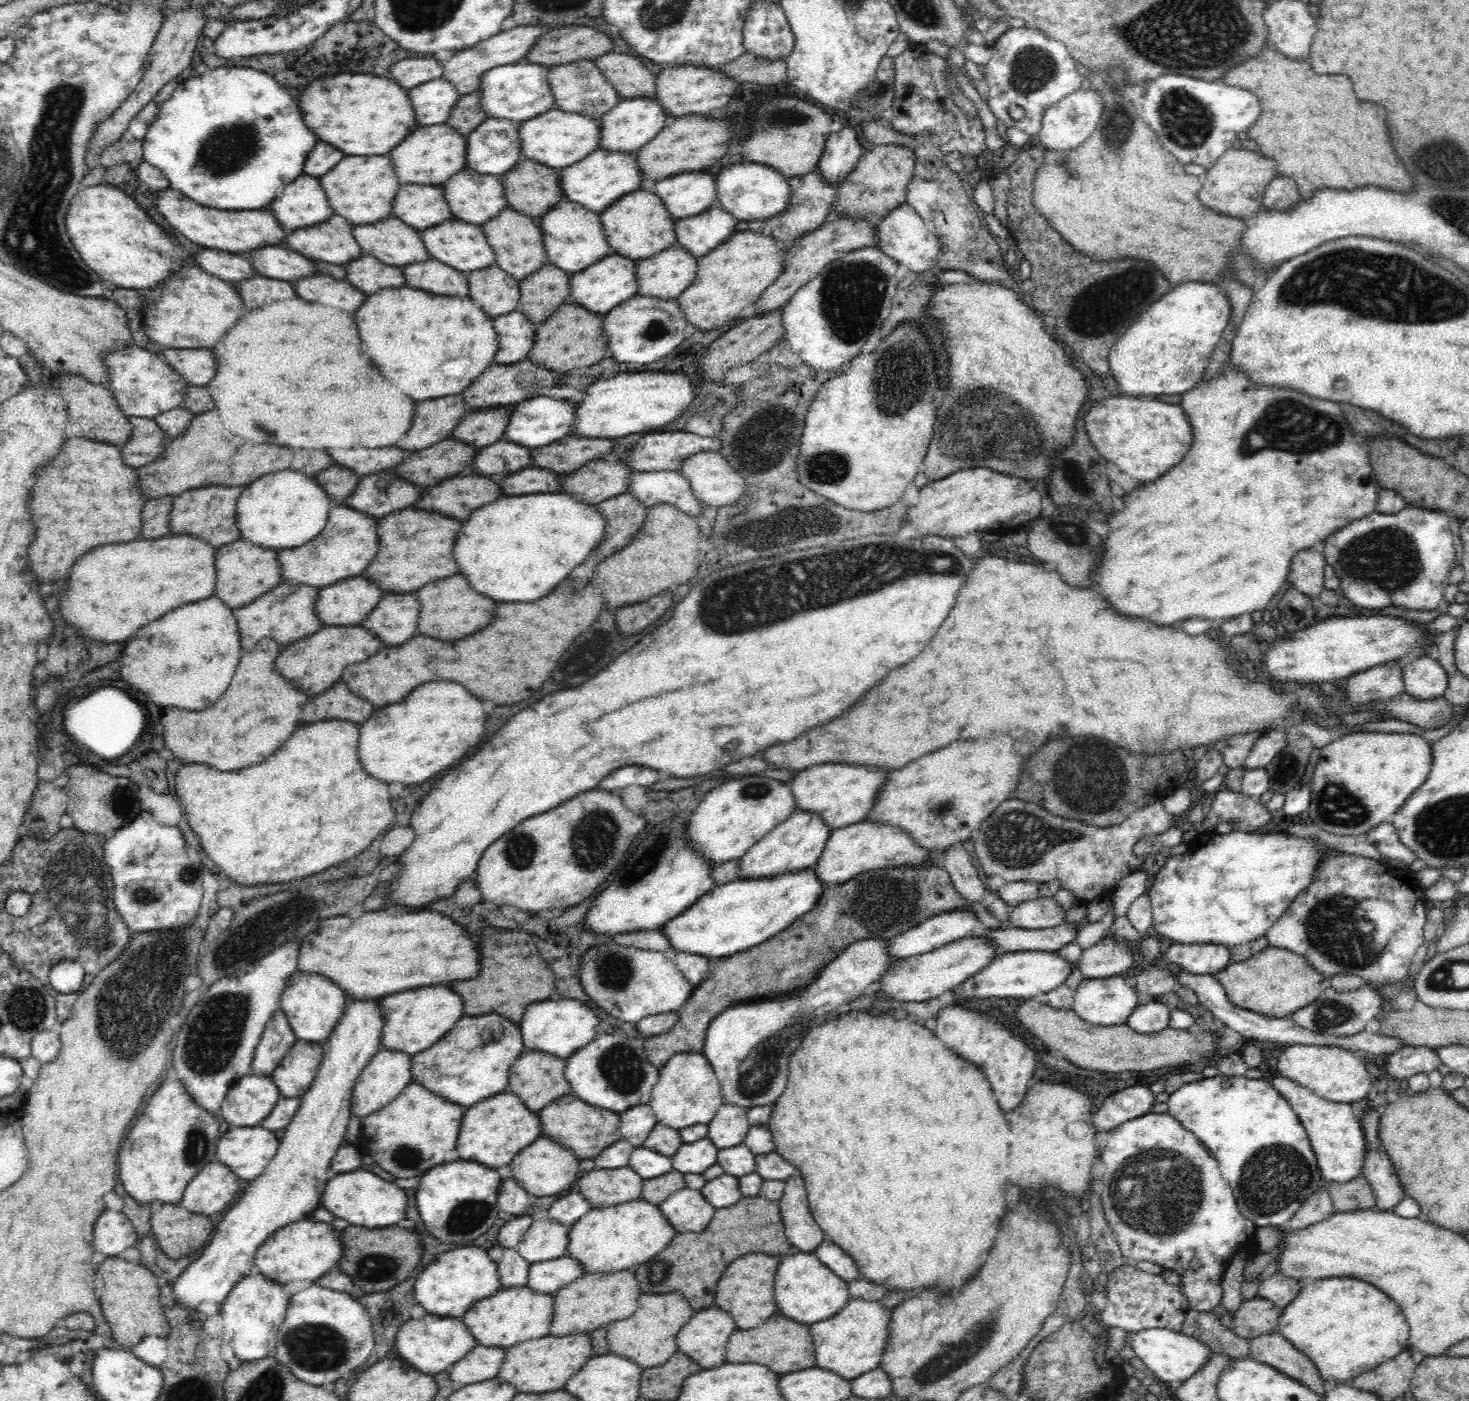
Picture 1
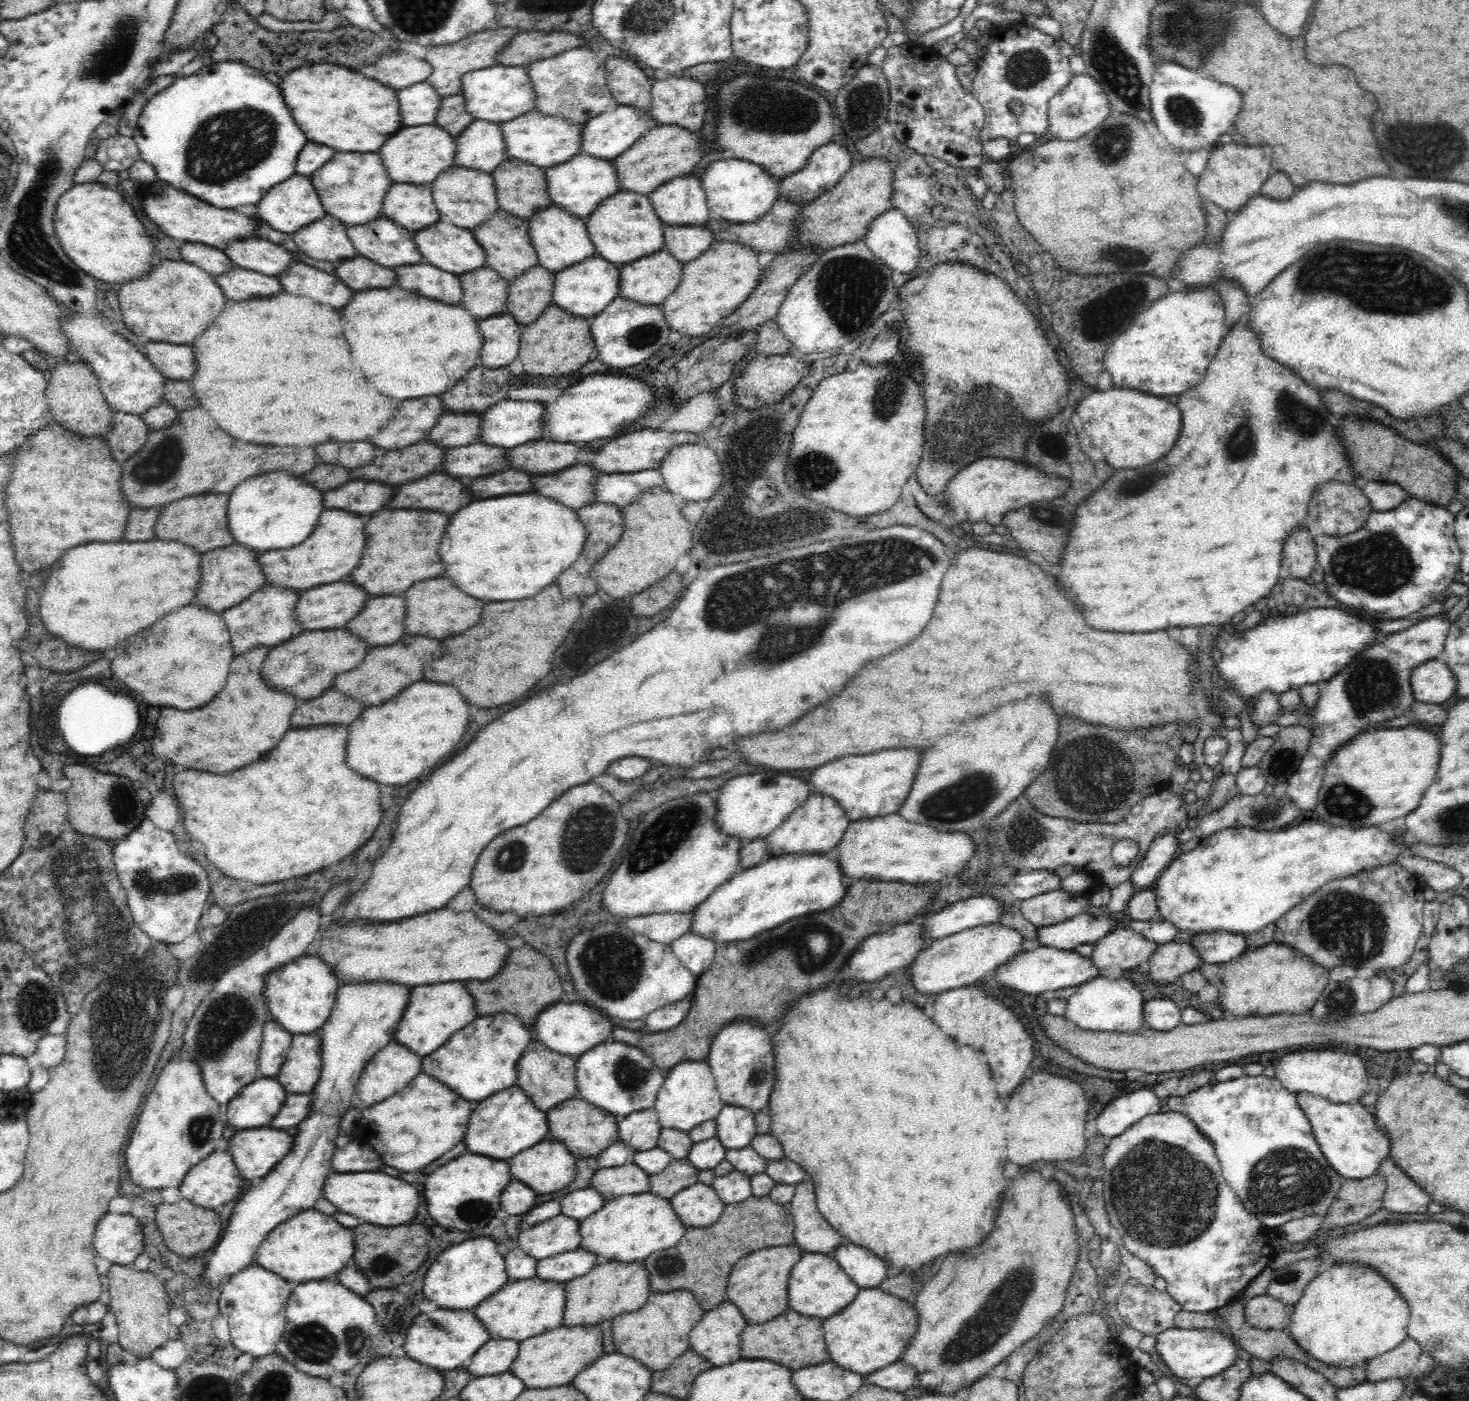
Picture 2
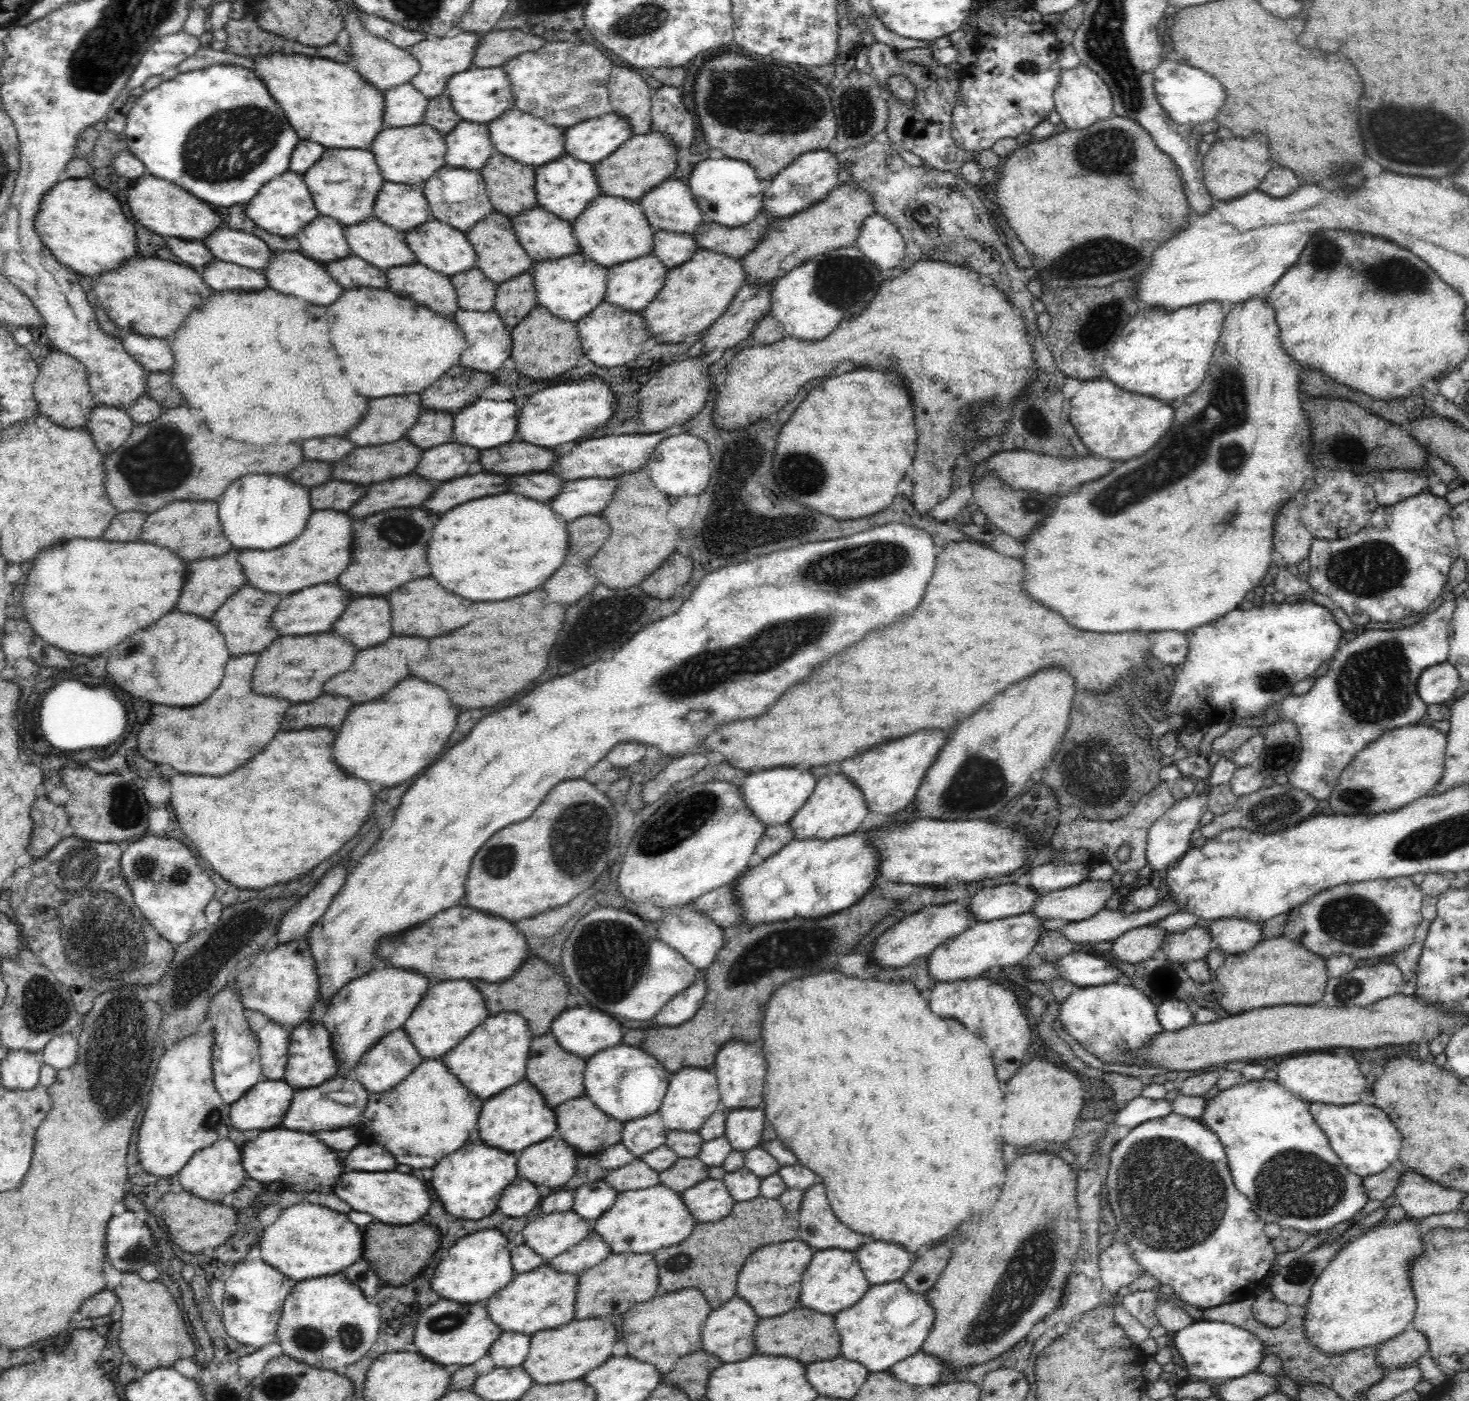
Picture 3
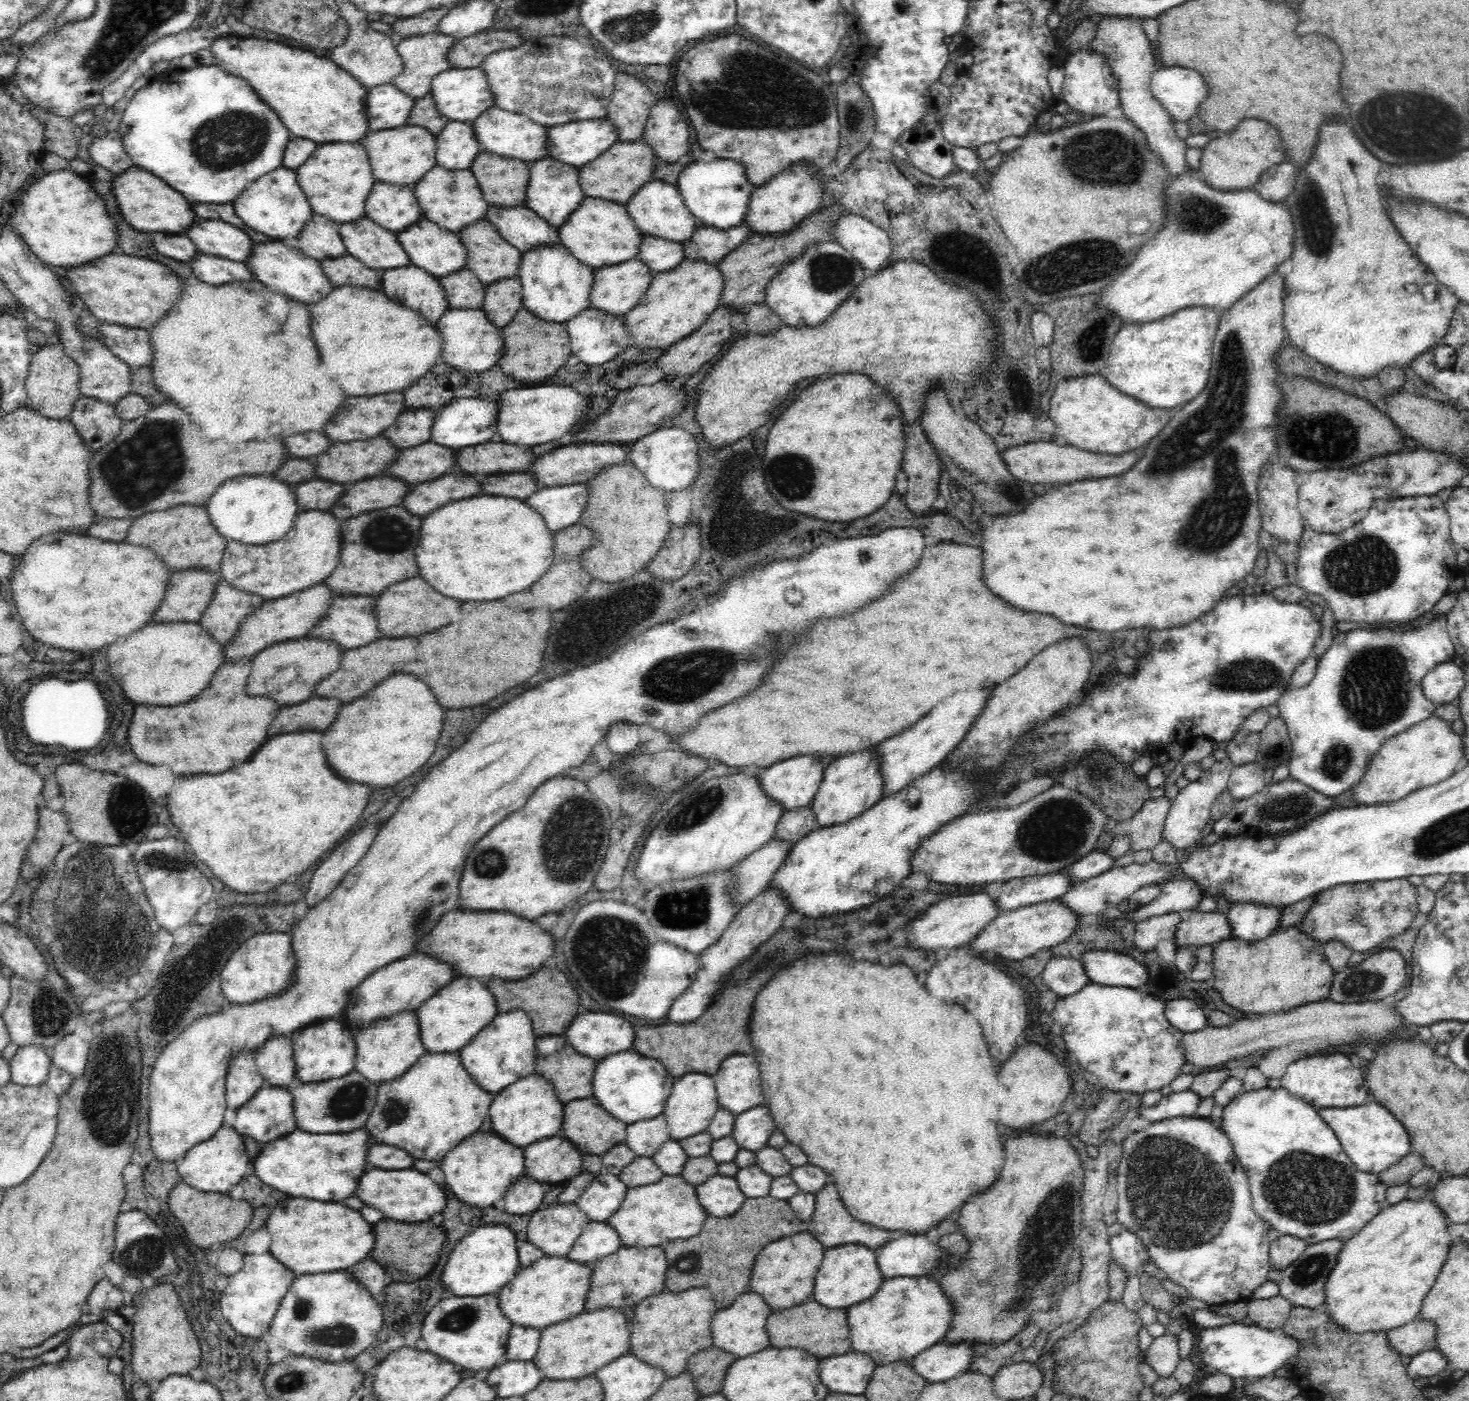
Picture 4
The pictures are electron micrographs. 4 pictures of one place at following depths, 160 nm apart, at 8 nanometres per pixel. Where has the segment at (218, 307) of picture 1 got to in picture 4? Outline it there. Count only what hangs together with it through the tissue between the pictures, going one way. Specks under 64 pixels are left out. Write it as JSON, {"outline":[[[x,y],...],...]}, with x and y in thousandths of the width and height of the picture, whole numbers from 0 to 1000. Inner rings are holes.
{"outline":[[[76,181],[42,195],[46,197],[44,200],[46,206],[56,213],[59,221],[67,228],[74,231],[94,233],[98,236],[102,236],[108,228],[110,228],[124,208],[124,200],[118,196],[118,193],[108,186],[84,181]]]}

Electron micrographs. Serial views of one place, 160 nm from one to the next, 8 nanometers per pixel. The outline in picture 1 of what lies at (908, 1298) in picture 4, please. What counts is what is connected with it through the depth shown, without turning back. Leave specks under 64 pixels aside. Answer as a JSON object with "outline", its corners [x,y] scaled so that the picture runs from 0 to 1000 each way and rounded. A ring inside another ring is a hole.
{"outline":[[[578,927],[572,936],[550,946],[550,951],[554,960],[554,975],[566,979],[578,986],[598,976],[598,972],[602,966],[604,938],[606,934],[599,929]]]}

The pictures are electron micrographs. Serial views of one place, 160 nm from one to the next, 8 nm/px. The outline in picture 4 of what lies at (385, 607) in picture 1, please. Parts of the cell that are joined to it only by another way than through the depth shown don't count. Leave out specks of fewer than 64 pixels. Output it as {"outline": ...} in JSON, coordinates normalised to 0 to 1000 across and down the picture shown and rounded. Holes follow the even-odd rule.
{"outline":[[[242,425],[242,427],[226,427],[226,433],[219,441],[219,444],[210,451],[210,454],[215,455],[222,455],[230,458],[233,463],[242,463],[242,461],[249,461],[257,455],[257,448],[256,448],[256,440],[255,440],[255,433],[256,427],[251,425]]]}

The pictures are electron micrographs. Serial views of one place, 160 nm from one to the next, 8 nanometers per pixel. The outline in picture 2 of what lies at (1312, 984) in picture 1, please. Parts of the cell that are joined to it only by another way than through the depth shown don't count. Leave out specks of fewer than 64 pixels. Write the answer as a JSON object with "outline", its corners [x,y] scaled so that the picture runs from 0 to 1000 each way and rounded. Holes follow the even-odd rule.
{"outline":[[[866,671],[860,676],[848,679],[845,682],[830,689],[818,687],[816,693],[821,697],[823,702],[829,706],[829,715],[833,721],[843,724],[844,726],[863,725],[863,724],[888,724],[896,717],[896,712],[900,710],[905,702],[905,692],[894,687],[892,683],[885,679]]]}

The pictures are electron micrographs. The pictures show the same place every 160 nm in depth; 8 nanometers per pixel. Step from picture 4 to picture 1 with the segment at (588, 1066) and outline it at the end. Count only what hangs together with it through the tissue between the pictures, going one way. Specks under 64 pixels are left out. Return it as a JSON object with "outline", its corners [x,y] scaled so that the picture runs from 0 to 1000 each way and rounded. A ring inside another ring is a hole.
{"outline":[[[358,749],[346,764],[346,778],[353,782],[363,794],[366,794],[373,787],[389,780],[388,774],[384,769],[385,757],[378,755],[366,749]]]}

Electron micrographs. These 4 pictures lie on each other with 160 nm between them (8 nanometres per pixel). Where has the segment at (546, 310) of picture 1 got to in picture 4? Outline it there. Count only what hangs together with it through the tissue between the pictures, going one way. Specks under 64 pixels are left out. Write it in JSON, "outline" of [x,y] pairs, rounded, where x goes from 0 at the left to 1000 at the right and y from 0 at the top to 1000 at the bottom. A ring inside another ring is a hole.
{"outline":[[[354,198],[340,200],[332,203],[328,222],[340,235],[349,230],[356,219],[356,206]]]}

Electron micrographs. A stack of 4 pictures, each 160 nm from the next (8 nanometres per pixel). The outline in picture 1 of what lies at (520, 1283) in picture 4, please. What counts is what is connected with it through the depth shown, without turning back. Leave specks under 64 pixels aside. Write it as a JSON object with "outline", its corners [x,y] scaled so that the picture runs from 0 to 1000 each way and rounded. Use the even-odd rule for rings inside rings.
{"outline":[[[358,918],[340,920],[338,924],[321,931],[315,938],[314,943],[324,959],[345,963],[355,958],[373,954],[376,932],[376,924],[364,923]]]}

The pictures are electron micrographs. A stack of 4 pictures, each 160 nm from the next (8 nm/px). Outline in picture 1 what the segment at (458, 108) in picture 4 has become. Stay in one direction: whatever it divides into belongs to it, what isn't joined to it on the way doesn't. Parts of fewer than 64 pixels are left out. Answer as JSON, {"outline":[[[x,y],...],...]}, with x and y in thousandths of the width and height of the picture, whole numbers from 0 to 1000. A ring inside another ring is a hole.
{"outline":[[[360,44],[349,45],[332,50],[327,57],[327,78],[333,84],[344,84],[353,88],[368,83],[378,74],[373,59],[374,51],[373,48]]]}

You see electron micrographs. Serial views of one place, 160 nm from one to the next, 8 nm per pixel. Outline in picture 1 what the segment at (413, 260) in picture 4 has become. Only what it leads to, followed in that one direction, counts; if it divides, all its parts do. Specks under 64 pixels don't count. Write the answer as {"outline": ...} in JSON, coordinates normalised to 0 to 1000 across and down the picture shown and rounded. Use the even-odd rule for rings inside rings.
{"outline":[[[308,157],[308,158],[302,158],[300,161],[295,161],[293,164],[289,164],[287,173],[290,174],[294,184],[297,184],[297,186],[302,187],[304,190],[308,190],[313,194],[323,194],[323,193],[328,193],[329,190],[332,191],[336,188],[336,180],[334,177],[334,174],[331,173],[328,163],[321,161],[319,158]]]}

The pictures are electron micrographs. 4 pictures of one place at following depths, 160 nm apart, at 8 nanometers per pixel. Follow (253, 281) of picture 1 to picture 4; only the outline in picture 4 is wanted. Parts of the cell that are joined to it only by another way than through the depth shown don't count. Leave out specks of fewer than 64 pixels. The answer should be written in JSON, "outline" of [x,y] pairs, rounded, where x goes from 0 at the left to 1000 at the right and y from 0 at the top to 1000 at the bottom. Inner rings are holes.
{"outline":[[[135,181],[135,184],[131,187],[132,196],[144,204],[157,203],[157,201],[170,201],[174,199],[168,188],[159,187],[153,184],[146,184],[140,181]]]}

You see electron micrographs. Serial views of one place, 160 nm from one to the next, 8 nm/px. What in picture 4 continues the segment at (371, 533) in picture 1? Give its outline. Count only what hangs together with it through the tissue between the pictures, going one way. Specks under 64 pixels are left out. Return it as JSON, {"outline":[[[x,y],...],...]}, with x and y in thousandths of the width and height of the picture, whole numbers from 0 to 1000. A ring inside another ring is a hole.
{"outline":[[[206,365],[195,383],[178,390],[157,386],[152,393],[149,409],[159,420],[175,424],[181,429],[189,428],[214,417],[221,415],[231,403],[231,376],[233,372],[223,365]]]}

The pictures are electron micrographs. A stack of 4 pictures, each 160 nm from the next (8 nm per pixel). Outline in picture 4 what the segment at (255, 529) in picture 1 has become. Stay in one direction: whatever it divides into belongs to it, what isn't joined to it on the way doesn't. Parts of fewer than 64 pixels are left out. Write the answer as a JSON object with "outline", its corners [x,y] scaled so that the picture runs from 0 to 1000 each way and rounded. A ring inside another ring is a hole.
{"outline":[[[165,340],[154,343],[150,350],[142,357],[140,365],[143,367],[144,374],[151,381],[152,385],[170,390],[178,390],[192,385],[195,380],[200,375],[200,371],[206,366],[203,359],[199,347],[192,344],[187,340]]]}

